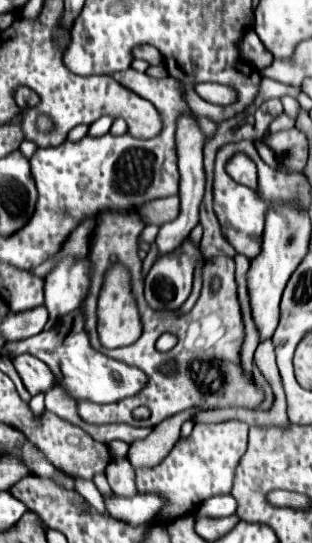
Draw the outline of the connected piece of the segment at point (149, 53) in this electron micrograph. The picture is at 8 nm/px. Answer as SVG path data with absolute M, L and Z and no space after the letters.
M136 46L132 50L132 56L134 58L142 58L142 60L154 64L154 66L158 66L162 62L162 54L154 46Z

